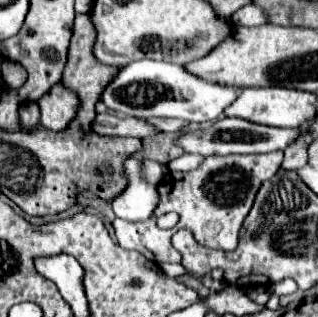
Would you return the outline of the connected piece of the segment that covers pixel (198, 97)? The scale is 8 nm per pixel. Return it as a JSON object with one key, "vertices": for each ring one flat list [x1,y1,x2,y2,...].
{"vertices":[[137,60,127,64,117,74,117,80,103,92,103,102,115,112,137,118,183,118,189,122,213,122,223,116,223,110,239,96,237,86,207,82,187,72,183,66,163,60]]}

